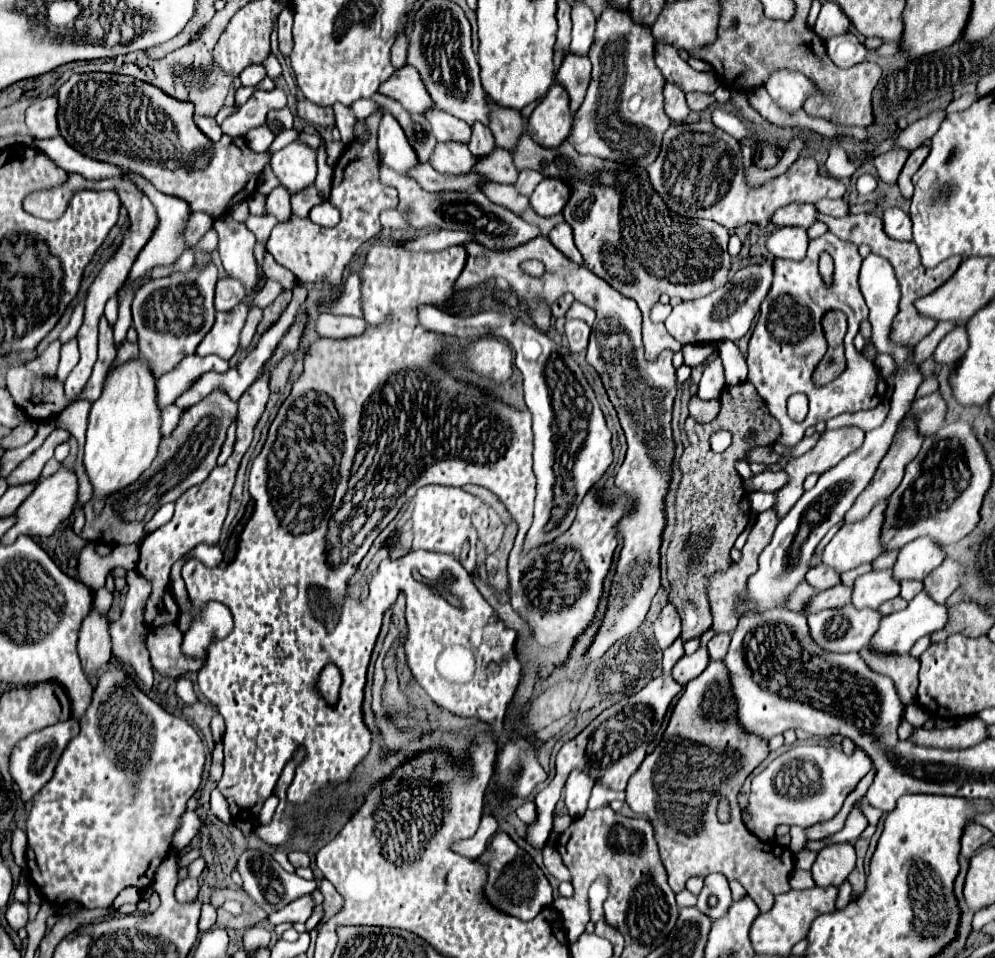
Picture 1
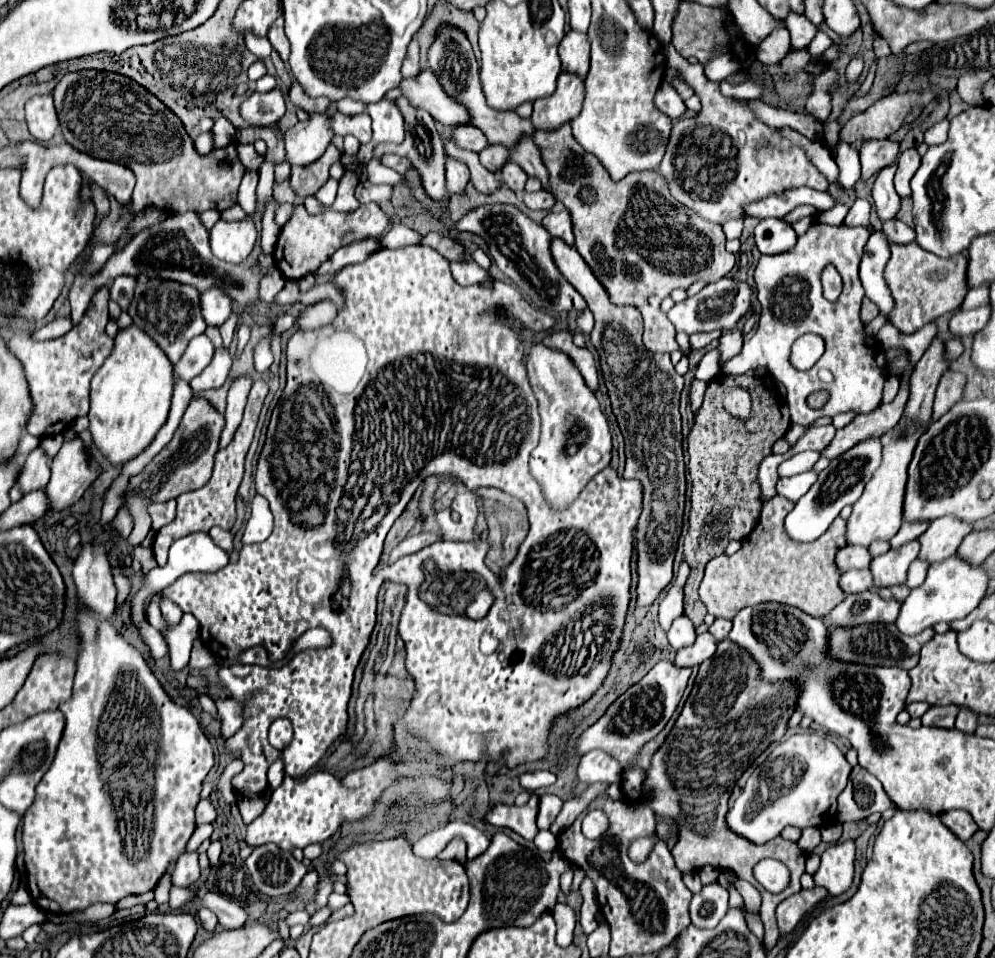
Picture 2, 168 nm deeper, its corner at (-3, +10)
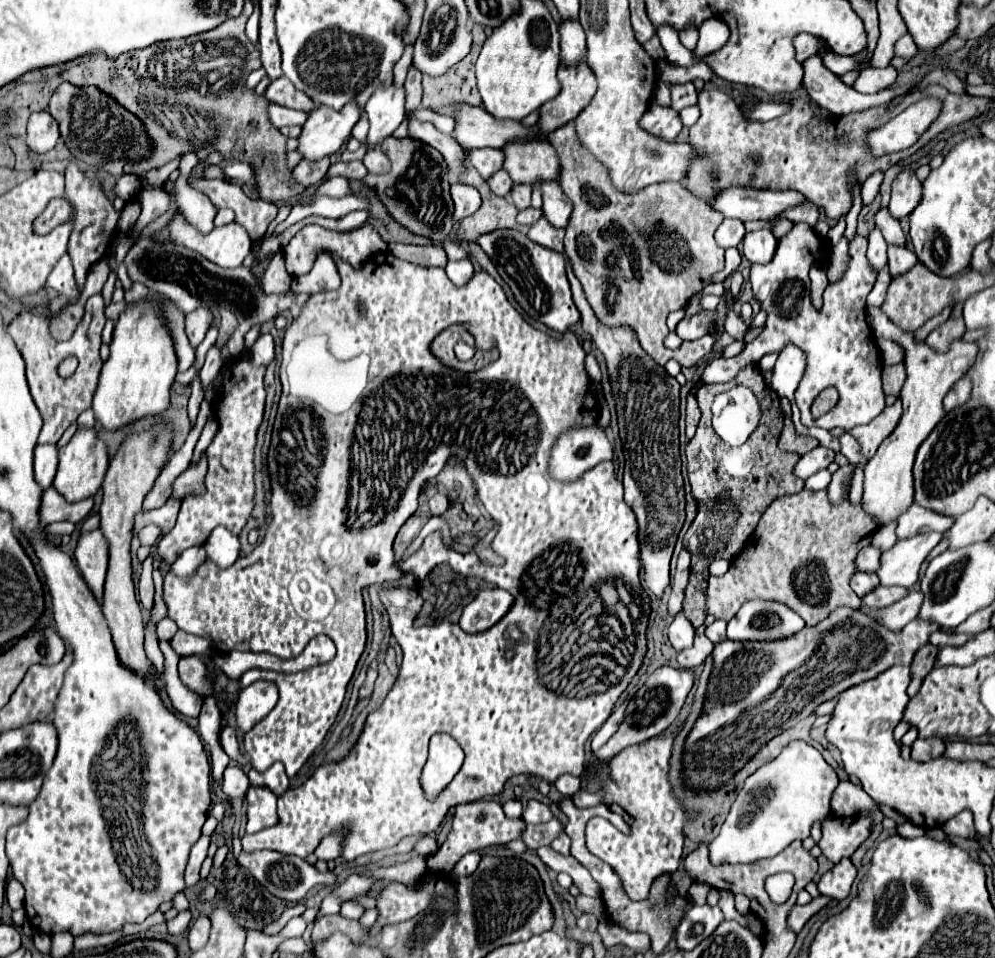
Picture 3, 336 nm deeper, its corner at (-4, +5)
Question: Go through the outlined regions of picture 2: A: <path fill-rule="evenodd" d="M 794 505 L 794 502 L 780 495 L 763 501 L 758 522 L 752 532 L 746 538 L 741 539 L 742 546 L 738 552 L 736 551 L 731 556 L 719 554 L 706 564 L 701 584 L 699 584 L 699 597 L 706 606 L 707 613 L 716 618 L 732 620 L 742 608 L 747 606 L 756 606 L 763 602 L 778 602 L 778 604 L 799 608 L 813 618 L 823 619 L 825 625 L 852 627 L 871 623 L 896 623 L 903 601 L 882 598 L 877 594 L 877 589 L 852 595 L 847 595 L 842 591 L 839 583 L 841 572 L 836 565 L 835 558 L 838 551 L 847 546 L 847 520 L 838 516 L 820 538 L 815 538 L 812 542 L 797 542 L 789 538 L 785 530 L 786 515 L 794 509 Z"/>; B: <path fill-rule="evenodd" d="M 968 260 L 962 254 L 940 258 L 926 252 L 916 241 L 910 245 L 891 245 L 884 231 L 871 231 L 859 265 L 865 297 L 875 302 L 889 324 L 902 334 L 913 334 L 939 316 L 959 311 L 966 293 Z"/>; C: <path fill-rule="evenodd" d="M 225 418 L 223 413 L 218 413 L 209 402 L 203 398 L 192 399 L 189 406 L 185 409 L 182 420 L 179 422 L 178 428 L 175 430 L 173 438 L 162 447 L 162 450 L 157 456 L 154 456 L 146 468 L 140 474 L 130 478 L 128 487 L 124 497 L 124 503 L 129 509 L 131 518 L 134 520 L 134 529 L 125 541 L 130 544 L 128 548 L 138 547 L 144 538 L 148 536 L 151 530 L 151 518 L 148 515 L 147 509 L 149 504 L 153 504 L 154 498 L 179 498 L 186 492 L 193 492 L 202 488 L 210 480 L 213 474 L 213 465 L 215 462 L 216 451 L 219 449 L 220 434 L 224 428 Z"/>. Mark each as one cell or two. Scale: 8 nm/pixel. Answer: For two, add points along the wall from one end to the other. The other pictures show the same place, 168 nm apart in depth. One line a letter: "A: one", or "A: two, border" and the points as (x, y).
A: two, border (846, 594), (845, 598), (822, 618)
B: two, border (890, 244), (890, 256), (883, 268), (883, 279), (892, 299), (888, 319)
C: one

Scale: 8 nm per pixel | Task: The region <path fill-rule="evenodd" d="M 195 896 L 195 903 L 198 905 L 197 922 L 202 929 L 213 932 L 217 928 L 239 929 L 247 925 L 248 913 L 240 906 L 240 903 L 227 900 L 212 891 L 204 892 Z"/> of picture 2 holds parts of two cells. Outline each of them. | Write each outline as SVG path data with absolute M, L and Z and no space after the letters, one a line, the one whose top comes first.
M206 891L204 894L206 895L204 898L201 898L202 894L197 894L194 902L198 907L209 908L216 914L219 928L239 929L247 925L248 913L240 906L240 903L227 900L212 891Z
M198 907L196 917L198 924L202 925L202 929L208 930L208 932L219 928L218 918L209 908Z

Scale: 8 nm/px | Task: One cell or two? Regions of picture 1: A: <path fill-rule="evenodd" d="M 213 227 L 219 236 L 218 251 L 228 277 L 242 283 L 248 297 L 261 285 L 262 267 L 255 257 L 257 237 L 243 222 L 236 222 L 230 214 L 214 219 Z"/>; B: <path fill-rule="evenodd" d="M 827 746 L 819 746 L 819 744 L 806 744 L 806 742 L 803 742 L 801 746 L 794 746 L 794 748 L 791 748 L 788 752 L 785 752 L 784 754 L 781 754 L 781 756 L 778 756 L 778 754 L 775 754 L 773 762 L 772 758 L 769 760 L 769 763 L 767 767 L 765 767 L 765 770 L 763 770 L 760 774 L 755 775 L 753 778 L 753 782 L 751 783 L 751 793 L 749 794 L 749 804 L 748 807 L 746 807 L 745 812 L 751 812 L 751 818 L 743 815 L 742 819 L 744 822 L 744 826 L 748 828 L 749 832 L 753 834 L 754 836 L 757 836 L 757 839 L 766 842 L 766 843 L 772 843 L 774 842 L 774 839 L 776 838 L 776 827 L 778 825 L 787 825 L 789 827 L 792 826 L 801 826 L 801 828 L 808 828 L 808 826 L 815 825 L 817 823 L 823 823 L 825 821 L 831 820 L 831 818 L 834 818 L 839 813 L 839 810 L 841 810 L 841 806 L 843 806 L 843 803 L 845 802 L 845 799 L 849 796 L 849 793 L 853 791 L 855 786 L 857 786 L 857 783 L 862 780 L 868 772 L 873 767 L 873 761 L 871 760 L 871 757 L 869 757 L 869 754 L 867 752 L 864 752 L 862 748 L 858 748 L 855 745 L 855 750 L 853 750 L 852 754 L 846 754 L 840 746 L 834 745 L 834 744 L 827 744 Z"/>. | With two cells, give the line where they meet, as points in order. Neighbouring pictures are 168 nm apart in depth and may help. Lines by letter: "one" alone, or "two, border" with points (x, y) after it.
A: one
B: one

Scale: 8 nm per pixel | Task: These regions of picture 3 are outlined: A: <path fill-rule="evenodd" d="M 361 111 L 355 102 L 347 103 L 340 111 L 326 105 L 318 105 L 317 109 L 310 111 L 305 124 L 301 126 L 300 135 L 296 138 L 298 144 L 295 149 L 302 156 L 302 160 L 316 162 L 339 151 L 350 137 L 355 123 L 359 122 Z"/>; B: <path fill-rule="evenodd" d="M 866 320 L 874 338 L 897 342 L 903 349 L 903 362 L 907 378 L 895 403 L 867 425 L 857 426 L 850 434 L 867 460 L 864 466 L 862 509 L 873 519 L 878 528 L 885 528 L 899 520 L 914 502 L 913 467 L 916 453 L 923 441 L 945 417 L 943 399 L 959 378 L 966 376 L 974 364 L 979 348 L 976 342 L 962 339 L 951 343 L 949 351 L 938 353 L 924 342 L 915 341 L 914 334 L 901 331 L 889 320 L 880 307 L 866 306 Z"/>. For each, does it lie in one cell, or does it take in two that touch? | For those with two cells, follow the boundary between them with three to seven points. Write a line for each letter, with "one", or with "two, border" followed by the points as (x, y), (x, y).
A: one
B: two, border (900, 396), (901, 414), (896, 425), (867, 460)

